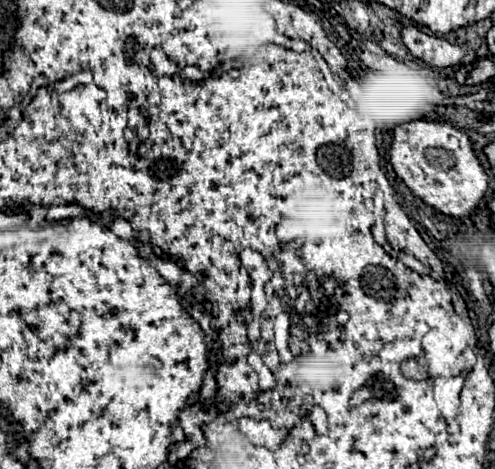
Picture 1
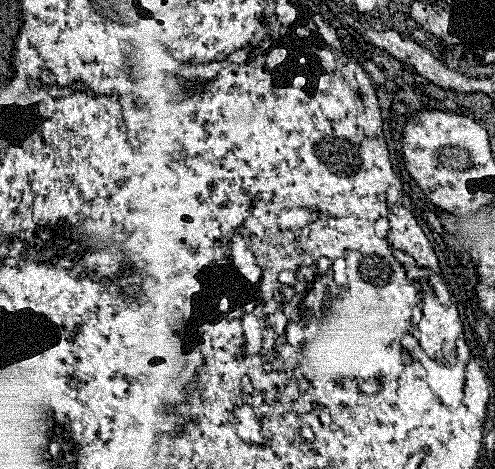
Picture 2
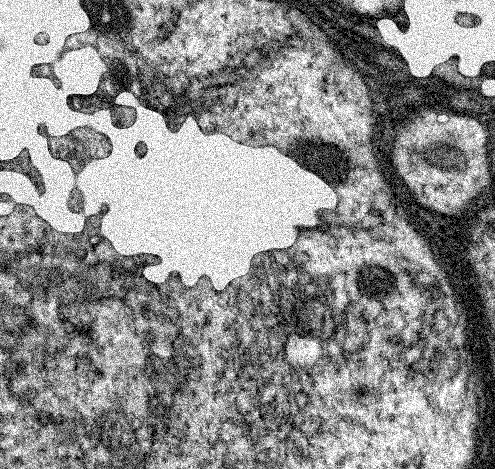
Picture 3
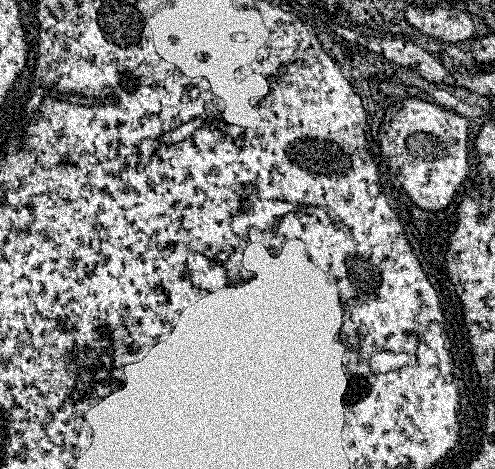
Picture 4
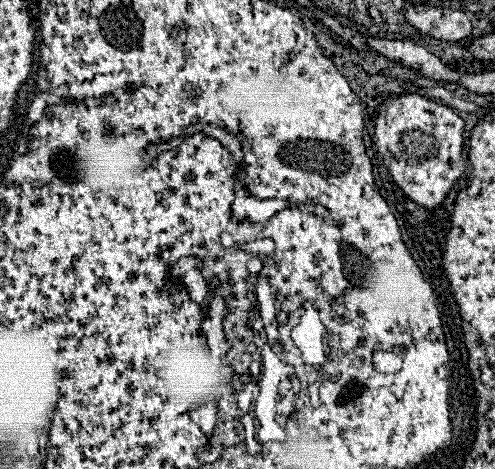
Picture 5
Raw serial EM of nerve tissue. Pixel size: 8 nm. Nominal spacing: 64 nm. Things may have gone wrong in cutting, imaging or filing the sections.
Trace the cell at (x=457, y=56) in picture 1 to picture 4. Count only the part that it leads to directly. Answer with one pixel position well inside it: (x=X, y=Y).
(x=448, y=25)

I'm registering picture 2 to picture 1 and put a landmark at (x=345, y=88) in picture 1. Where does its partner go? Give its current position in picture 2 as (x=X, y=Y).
(x=348, y=73)

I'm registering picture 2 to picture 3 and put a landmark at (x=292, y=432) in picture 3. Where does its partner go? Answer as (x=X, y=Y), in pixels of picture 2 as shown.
(x=294, y=419)

